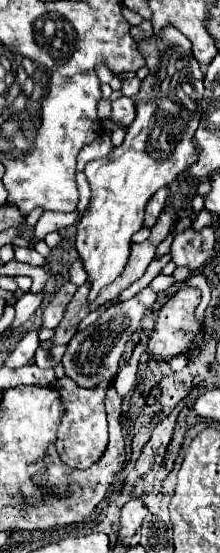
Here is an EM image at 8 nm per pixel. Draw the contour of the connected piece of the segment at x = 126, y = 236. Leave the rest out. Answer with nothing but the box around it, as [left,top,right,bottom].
[77,27,203,303]

